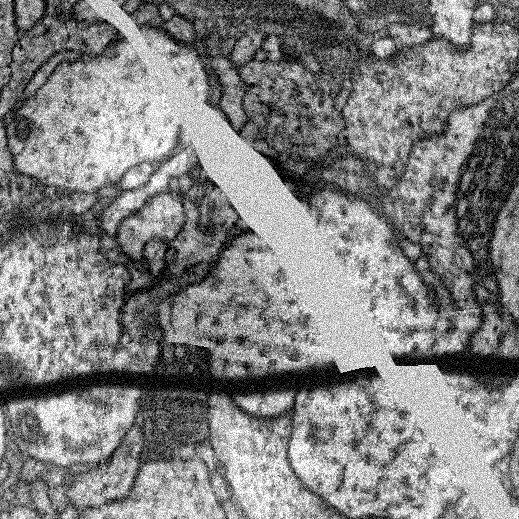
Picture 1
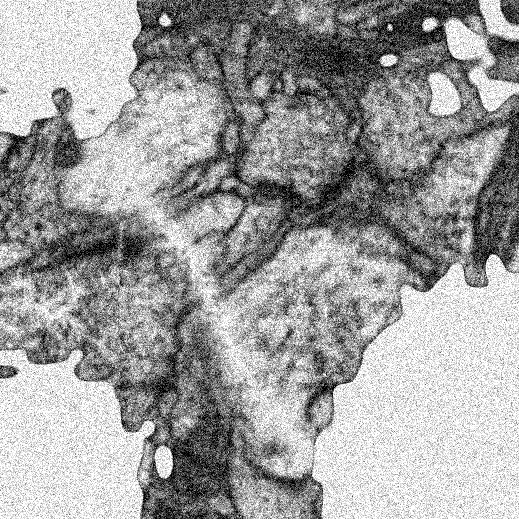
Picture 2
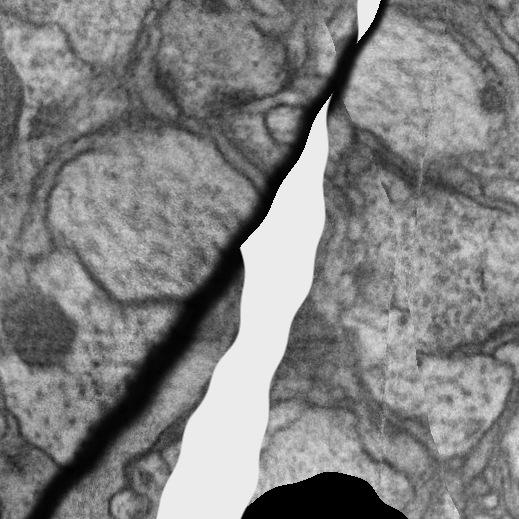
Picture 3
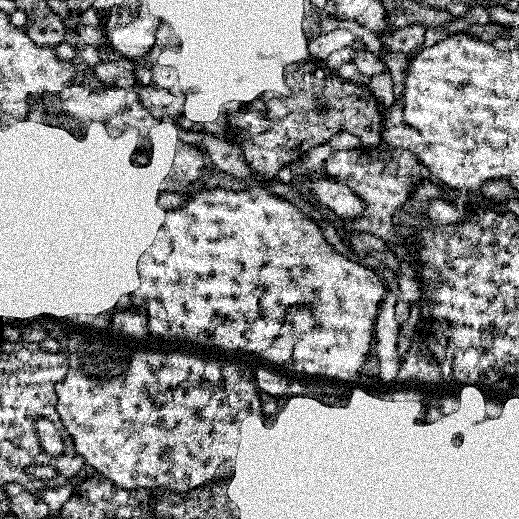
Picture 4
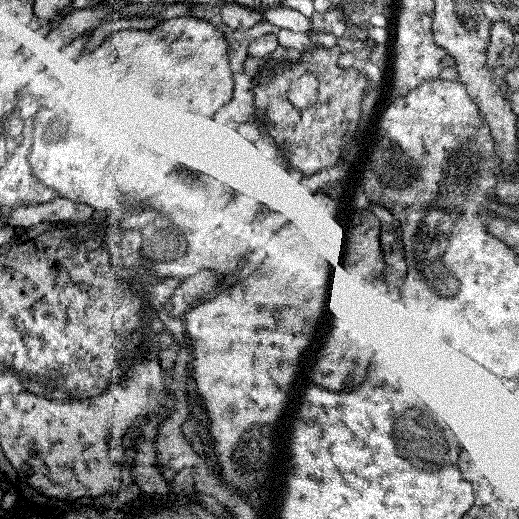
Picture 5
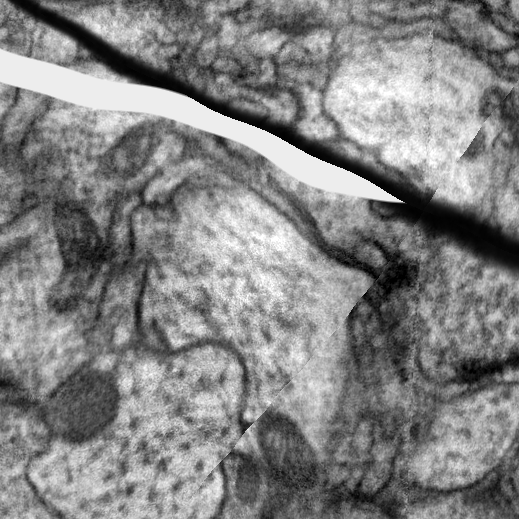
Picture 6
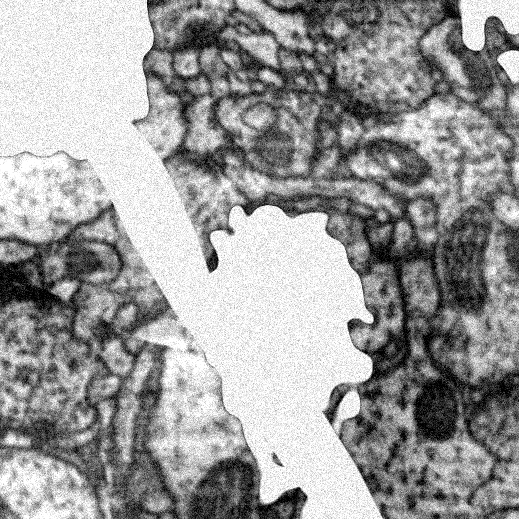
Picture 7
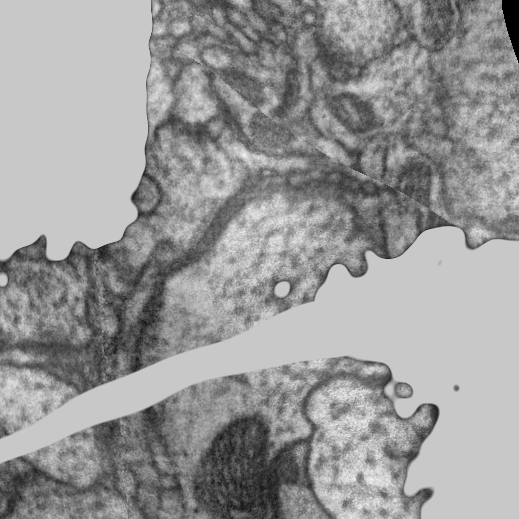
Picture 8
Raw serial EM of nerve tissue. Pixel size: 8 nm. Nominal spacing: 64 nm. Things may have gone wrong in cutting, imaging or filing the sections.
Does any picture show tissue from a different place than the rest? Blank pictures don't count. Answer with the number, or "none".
none

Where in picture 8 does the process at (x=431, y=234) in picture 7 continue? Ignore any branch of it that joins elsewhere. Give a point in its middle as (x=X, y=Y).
(x=372, y=156)

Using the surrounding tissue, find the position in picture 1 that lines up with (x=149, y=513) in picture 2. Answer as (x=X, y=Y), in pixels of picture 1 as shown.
(x=129, y=453)

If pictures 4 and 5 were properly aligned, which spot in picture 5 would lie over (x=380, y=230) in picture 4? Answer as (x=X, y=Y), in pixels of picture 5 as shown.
(x=198, y=260)

